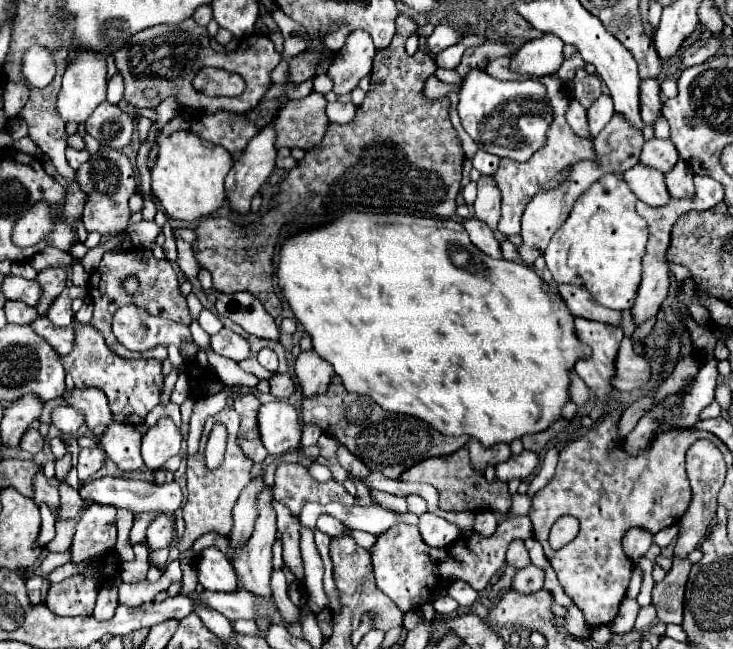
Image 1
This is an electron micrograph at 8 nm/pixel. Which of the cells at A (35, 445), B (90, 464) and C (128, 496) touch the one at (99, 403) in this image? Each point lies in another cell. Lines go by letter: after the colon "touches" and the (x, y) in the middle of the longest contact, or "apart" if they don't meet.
A: apart
B: apart
C: apart

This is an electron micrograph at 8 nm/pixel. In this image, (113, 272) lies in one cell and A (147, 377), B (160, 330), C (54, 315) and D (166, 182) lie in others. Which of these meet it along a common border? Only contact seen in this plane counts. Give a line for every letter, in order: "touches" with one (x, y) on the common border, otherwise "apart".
A: touches (108, 346)
B: touches (139, 307)
C: touches (87, 291)
D: apart

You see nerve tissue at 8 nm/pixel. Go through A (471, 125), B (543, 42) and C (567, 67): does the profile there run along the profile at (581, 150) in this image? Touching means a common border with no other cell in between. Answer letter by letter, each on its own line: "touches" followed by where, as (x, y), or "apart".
A: touches (547, 131)
B: touches (547, 75)
C: touches (560, 79)

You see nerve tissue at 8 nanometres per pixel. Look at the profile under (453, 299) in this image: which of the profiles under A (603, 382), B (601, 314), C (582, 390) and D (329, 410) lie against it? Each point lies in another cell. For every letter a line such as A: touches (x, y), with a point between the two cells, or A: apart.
A: touches (583, 342)
B: touches (565, 302)
C: touches (569, 384)
D: touches (398, 413)

